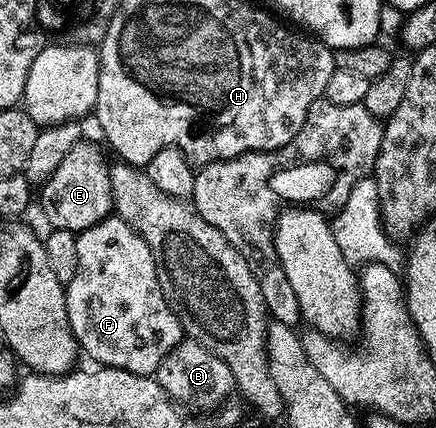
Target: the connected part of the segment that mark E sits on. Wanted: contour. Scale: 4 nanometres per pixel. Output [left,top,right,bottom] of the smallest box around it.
[38,140,113,232]

